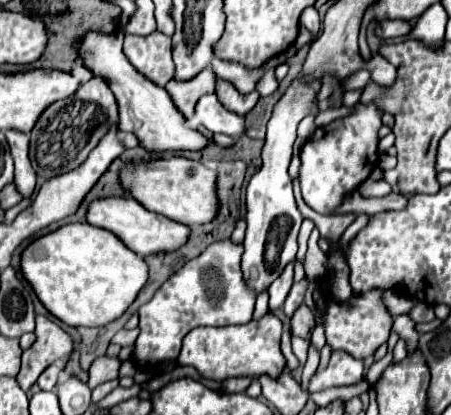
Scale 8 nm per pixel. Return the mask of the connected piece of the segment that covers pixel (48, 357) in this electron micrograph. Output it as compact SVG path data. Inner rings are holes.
M37 315L37 329L35 329L35 343L23 351L21 368L17 375L19 387L27 393L39 375L57 359L67 357L73 351L73 337L65 333L55 321Z

